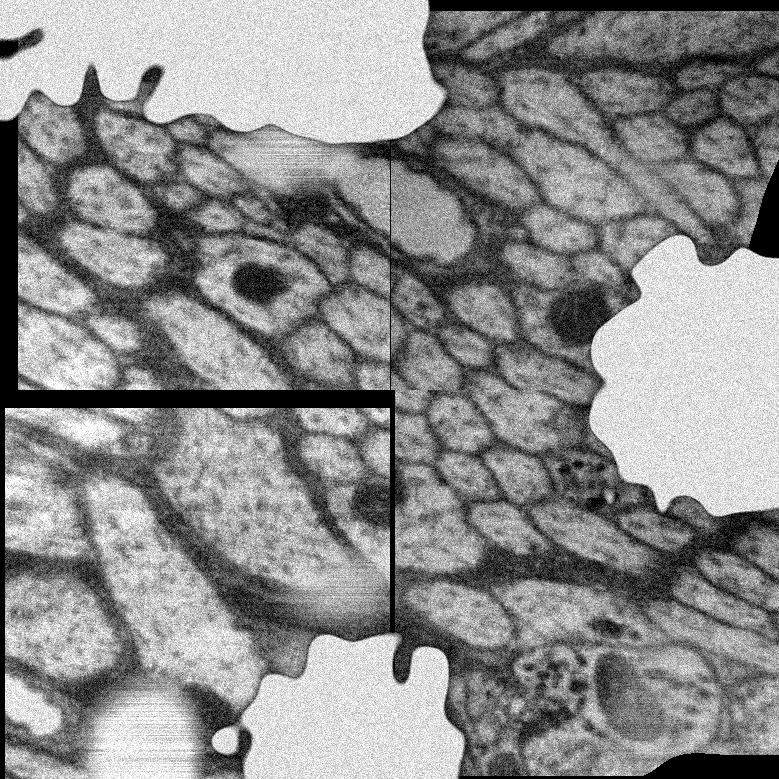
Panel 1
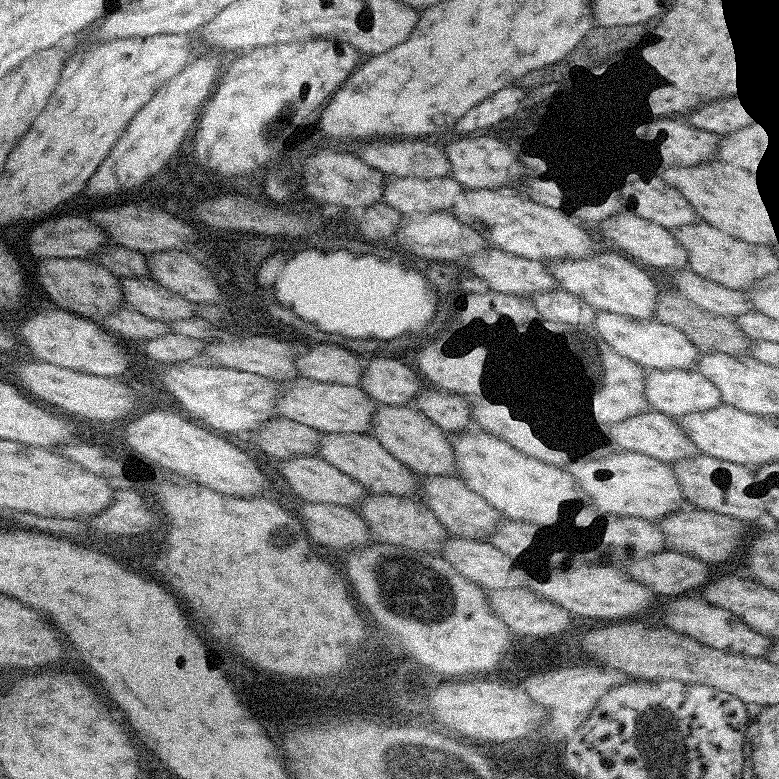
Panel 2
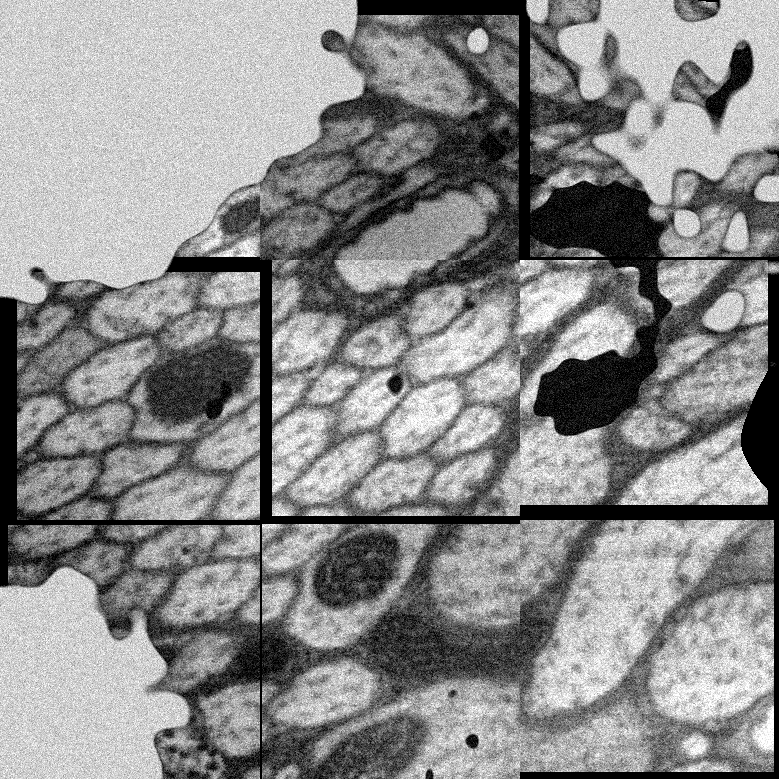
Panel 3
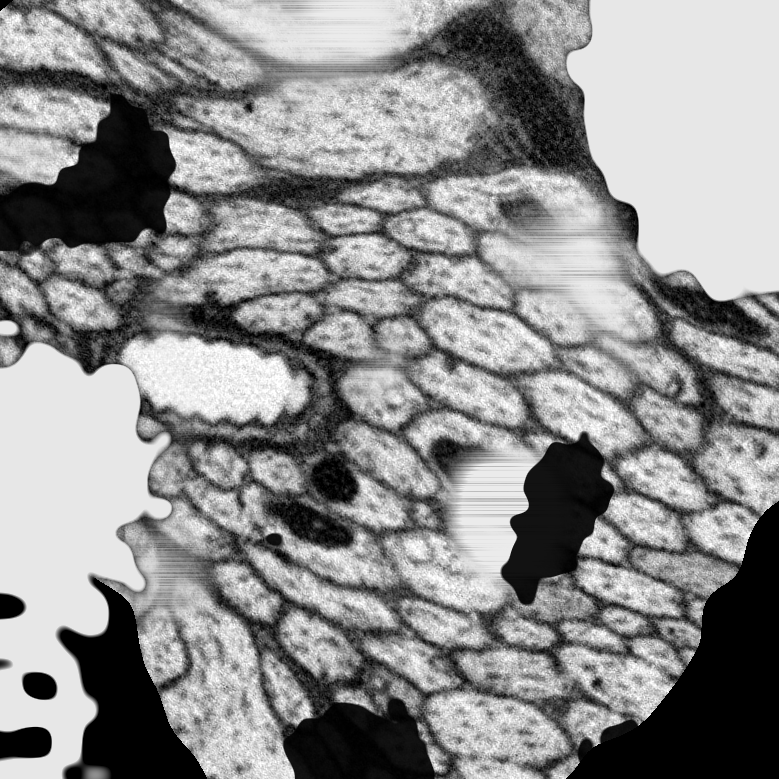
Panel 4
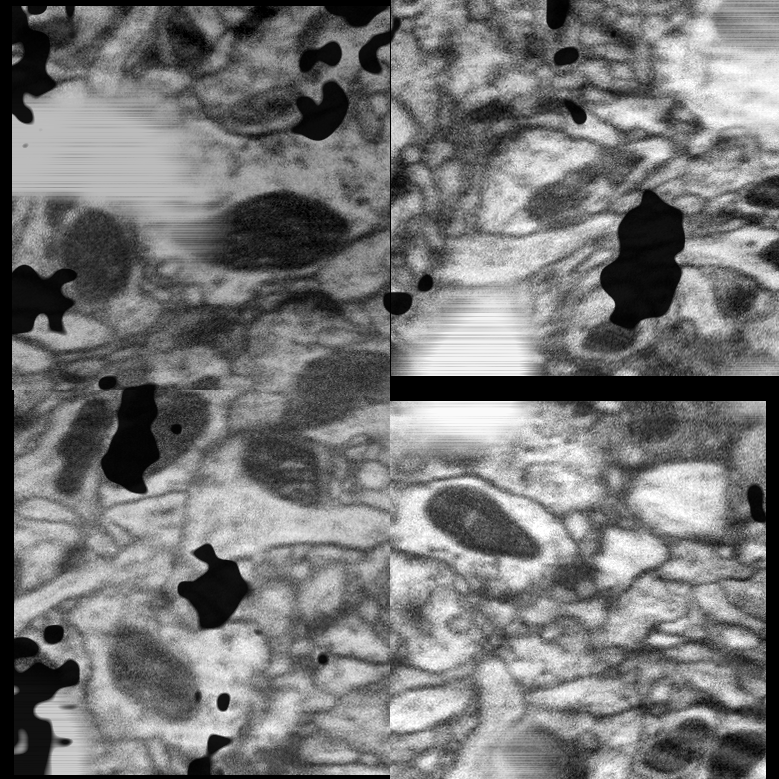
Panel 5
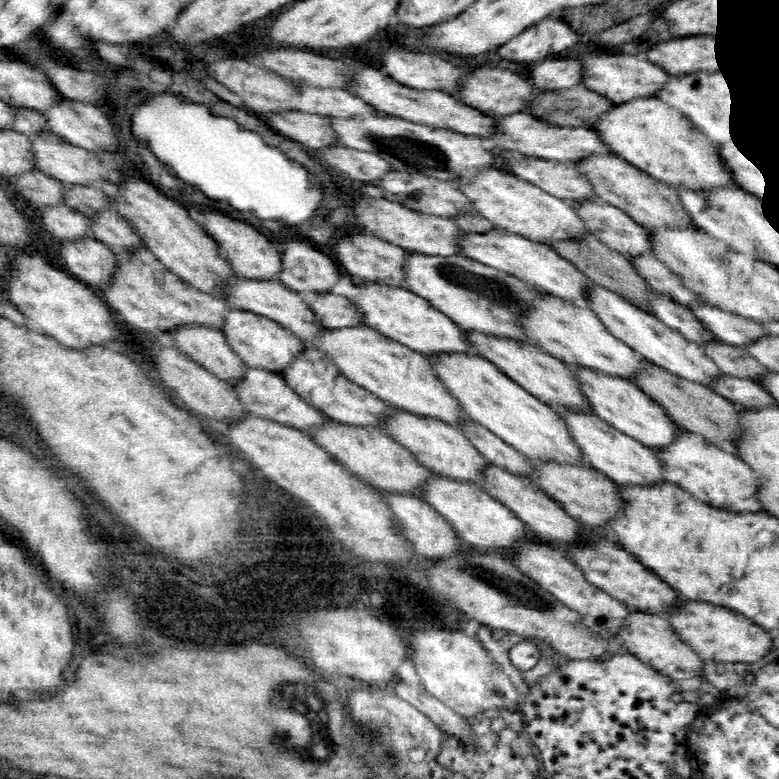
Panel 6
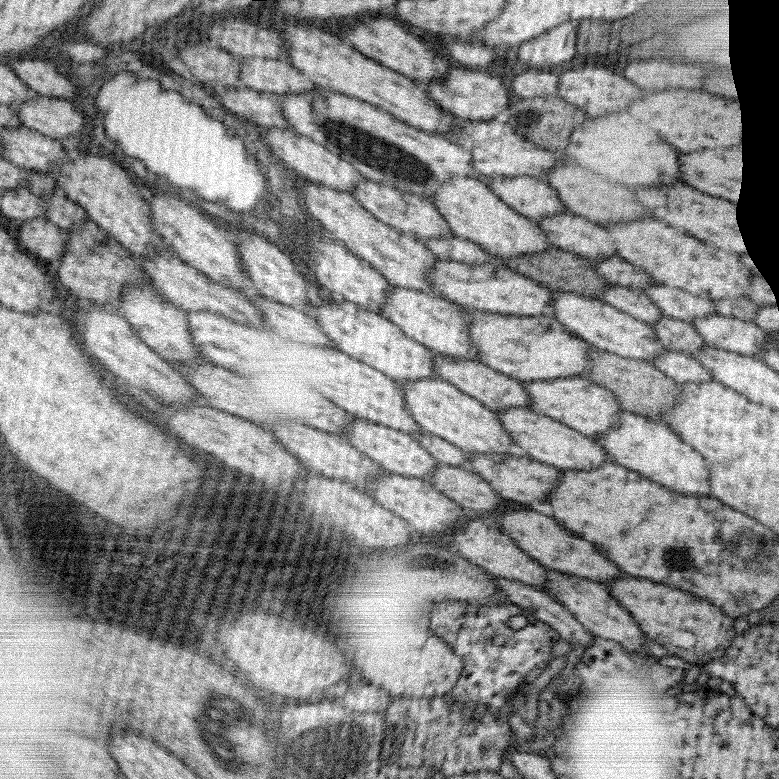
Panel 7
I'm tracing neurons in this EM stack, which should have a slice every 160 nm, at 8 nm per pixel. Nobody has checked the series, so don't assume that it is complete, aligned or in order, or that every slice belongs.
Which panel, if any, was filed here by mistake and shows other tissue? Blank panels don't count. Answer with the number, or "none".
5

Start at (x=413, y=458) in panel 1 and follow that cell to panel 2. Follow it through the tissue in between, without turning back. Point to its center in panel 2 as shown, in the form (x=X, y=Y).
(x=397, y=522)

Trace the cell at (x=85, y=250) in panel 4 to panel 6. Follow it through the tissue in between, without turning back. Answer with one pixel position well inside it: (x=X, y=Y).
(x=64, y=163)

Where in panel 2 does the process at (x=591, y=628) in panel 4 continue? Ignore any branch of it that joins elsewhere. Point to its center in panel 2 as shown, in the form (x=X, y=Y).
(x=757, y=327)

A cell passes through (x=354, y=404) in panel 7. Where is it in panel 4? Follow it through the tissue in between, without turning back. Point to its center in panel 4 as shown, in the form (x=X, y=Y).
(x=503, y=342)

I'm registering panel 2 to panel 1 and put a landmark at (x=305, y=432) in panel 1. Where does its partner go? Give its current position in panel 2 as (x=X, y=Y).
(x=334, y=520)

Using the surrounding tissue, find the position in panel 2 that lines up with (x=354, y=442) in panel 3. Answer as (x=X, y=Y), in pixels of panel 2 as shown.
(x=401, y=460)

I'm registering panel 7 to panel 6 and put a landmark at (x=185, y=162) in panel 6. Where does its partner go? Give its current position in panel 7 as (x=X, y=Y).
(x=170, y=165)

